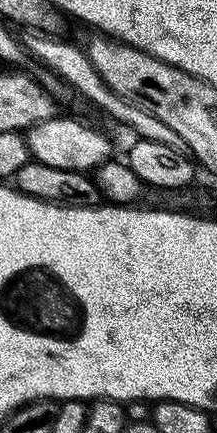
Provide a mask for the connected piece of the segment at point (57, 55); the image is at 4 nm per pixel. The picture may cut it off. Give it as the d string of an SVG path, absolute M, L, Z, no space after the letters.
M41 33L26 34L23 45L26 52L33 58L39 59L48 72L56 75L68 88L73 87L77 92L87 97L93 104L103 109L111 118L117 122L133 129L138 138L159 142L173 148L184 150L185 142L173 129L170 129L163 121L156 120L149 113L144 113L137 106L123 101L117 94L111 93L106 87L106 83L95 72L94 66L89 61L88 54L81 48L73 47L69 43L57 41L55 37L50 37Z

